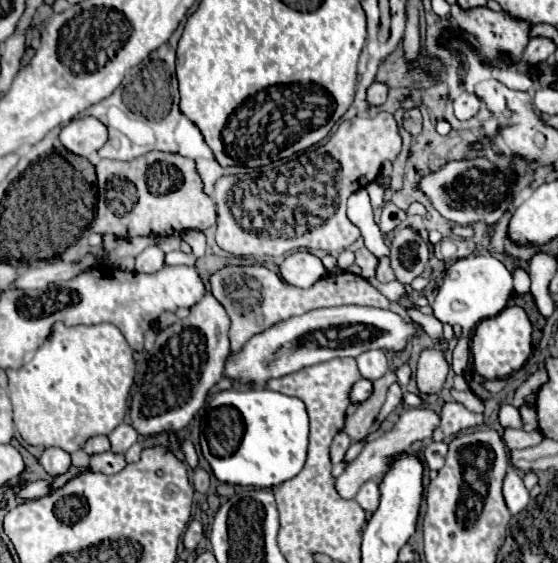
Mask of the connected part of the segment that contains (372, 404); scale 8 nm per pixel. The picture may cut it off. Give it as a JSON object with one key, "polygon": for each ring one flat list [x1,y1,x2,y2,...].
{"polygon":[[388,371,388,375,380,377,374,381,374,391,372,395,360,403,360,407,356,409,354,415,350,415,346,419,346,425,344,425,344,431,350,435,352,441,358,441,358,439,364,439,370,431,370,425,374,421,374,417,378,415,380,407,384,405,384,399,386,399,386,393,388,393,388,387,396,383,396,371]]}

